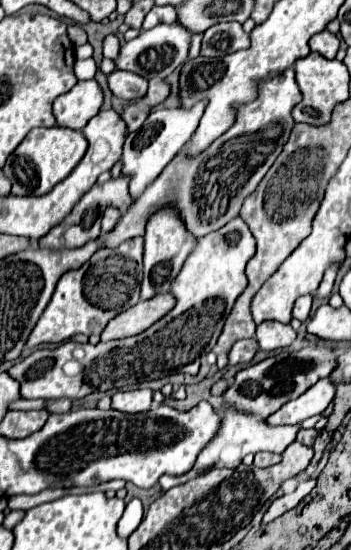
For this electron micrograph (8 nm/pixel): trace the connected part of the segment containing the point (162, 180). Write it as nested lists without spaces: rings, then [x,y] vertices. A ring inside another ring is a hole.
[[[286,69],[276,79],[262,83],[258,97],[238,109],[236,123],[224,135],[220,135],[194,159],[184,159],[184,153],[180,151],[158,175],[158,179],[136,199],[136,203],[122,213],[116,227],[98,237],[100,243],[104,243],[104,247],[118,247],[126,239],[144,235],[146,219],[164,203],[172,203],[174,199],[188,225],[188,231],[196,237],[204,237],[238,217],[244,199],[258,187],[266,171],[280,155],[282,145],[288,141],[294,125],[290,111],[300,99],[302,95],[294,81],[294,69]]]

